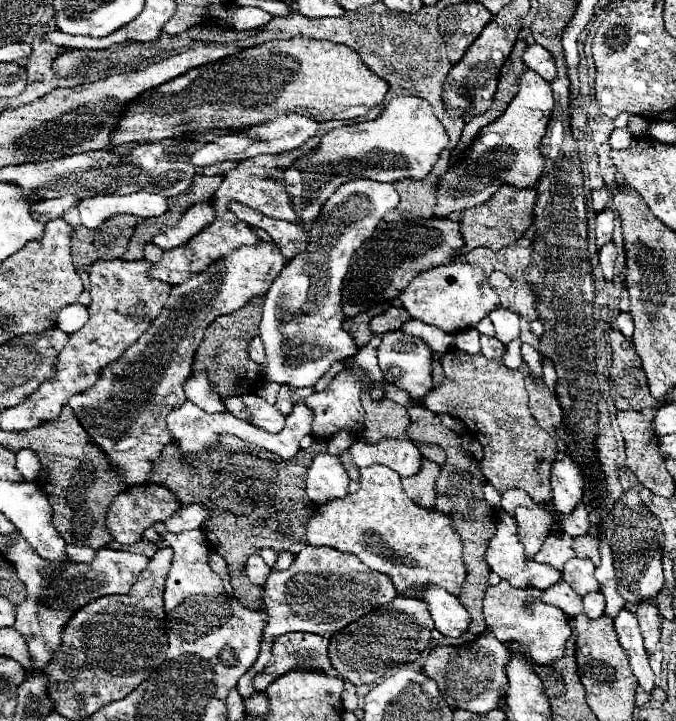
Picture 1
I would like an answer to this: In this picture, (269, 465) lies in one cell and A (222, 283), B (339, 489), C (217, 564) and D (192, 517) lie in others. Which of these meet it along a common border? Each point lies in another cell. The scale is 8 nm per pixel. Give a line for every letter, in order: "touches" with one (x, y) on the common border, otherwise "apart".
A: touches (156, 459)
B: touches (305, 480)
C: touches (226, 568)
D: touches (205, 507)

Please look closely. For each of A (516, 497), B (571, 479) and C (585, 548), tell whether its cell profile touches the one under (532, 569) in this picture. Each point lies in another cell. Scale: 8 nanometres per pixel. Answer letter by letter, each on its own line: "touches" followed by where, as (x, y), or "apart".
A: touches (507, 513)
B: apart
C: apart

